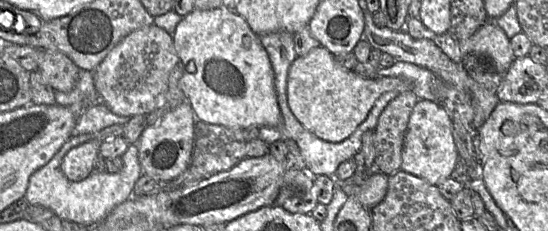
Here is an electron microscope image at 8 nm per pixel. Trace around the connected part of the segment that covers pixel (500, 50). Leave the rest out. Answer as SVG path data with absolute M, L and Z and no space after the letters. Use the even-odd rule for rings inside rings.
M495 20L486 21L472 35L472 49L469 54L482 54L490 58L496 71L505 74L515 56L510 45L510 38Z

